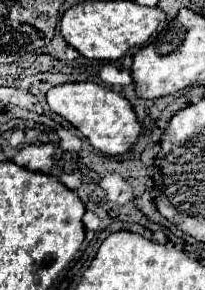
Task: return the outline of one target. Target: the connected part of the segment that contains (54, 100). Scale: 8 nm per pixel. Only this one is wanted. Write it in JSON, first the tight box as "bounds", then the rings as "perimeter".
{"bounds":[47,82,141,154],"perimeter":[[[71,82],[53,86],[47,92],[47,104],[51,112],[71,122],[85,138],[89,138],[91,146],[103,154],[125,154],[141,134],[141,124],[131,102],[121,92],[95,82]]]}

